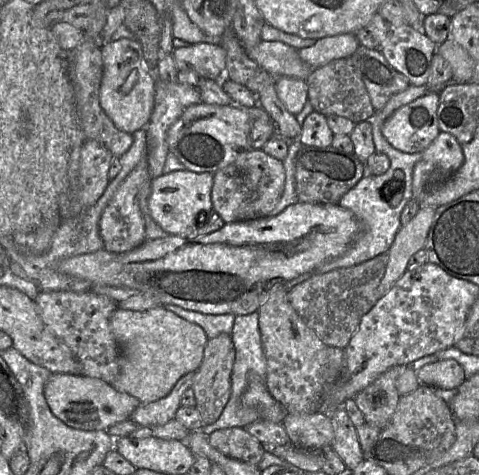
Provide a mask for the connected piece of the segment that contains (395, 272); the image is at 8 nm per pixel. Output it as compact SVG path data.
M422 206L415 217L397 232L387 252L388 264L378 288L380 298L388 293L406 272L412 256L417 251L424 249L433 223L435 209Z

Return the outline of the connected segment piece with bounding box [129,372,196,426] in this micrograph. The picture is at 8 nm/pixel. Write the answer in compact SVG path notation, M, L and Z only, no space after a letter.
M189 372L183 375L166 396L155 401L140 403L129 419L139 426L161 425L174 419L176 411L182 405L181 397L192 387L195 374L196 372Z

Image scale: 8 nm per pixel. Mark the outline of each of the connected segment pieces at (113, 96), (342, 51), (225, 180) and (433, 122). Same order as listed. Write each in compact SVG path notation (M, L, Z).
M120 38L102 46L100 105L114 125L133 134L147 127L155 106L156 80L147 67L138 40Z
M343 33L316 40L315 44L298 50L300 58L315 69L327 63L352 56L359 42L353 33Z
M251 149L233 163L213 173L211 201L213 211L228 223L268 217L283 193L285 170L282 161L262 149Z
M428 91L398 108L382 126L384 137L400 151L423 152L440 133L438 103L439 92Z

